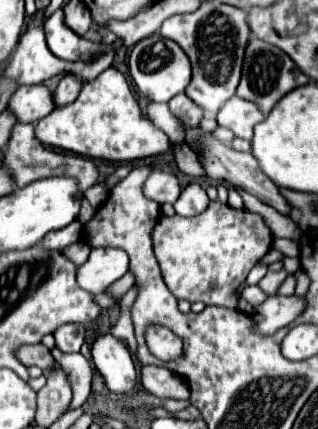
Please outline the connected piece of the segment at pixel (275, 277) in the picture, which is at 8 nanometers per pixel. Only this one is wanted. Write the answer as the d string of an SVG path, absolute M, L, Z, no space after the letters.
M285 269L283 271L267 271L267 275L259 281L259 287L263 289L265 295L275 295L279 285L285 281L285 277L287 277Z

